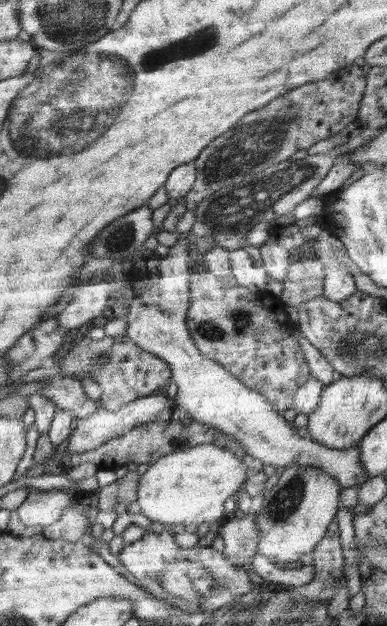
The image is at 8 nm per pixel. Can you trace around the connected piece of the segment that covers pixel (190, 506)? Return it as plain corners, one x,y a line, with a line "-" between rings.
202,444
196,447
176,450
168,455
163,455
160,459
157,459
153,464
148,465
141,471
141,477
139,479
136,503
140,506
140,513
144,514
147,518
151,518
152,522
160,522
164,525
200,525
202,523
211,524
214,522
219,522
225,516
224,503
230,497
236,497
242,490
242,485
250,477
251,473
256,473
256,471
251,471
247,469
243,464
243,460
240,457
236,457
229,449
222,449
221,447
216,447
214,444

